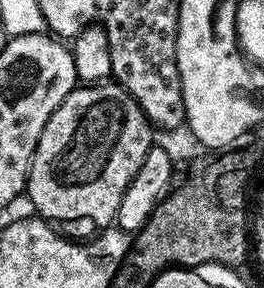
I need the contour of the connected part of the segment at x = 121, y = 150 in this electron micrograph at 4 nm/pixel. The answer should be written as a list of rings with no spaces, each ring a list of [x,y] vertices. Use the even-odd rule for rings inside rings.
[[[118,82],[75,86],[54,110],[52,117],[48,117],[48,125],[44,125],[44,133],[40,133],[38,138],[25,190],[25,194],[30,195],[31,205],[38,210],[35,212],[47,221],[87,219],[98,229],[111,226],[117,220],[120,201],[132,177],[136,177],[136,169],[140,169],[144,157],[150,152],[150,132],[151,123],[140,105]]]

